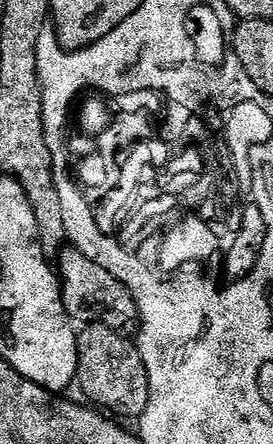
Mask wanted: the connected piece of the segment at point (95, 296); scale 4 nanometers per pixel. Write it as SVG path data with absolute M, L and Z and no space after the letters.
M67 245L57 255L56 273L62 283L62 303L75 323L107 326L119 332L133 331L139 325L138 306L131 287L116 280L108 268L100 268L100 264L88 260L84 252Z

